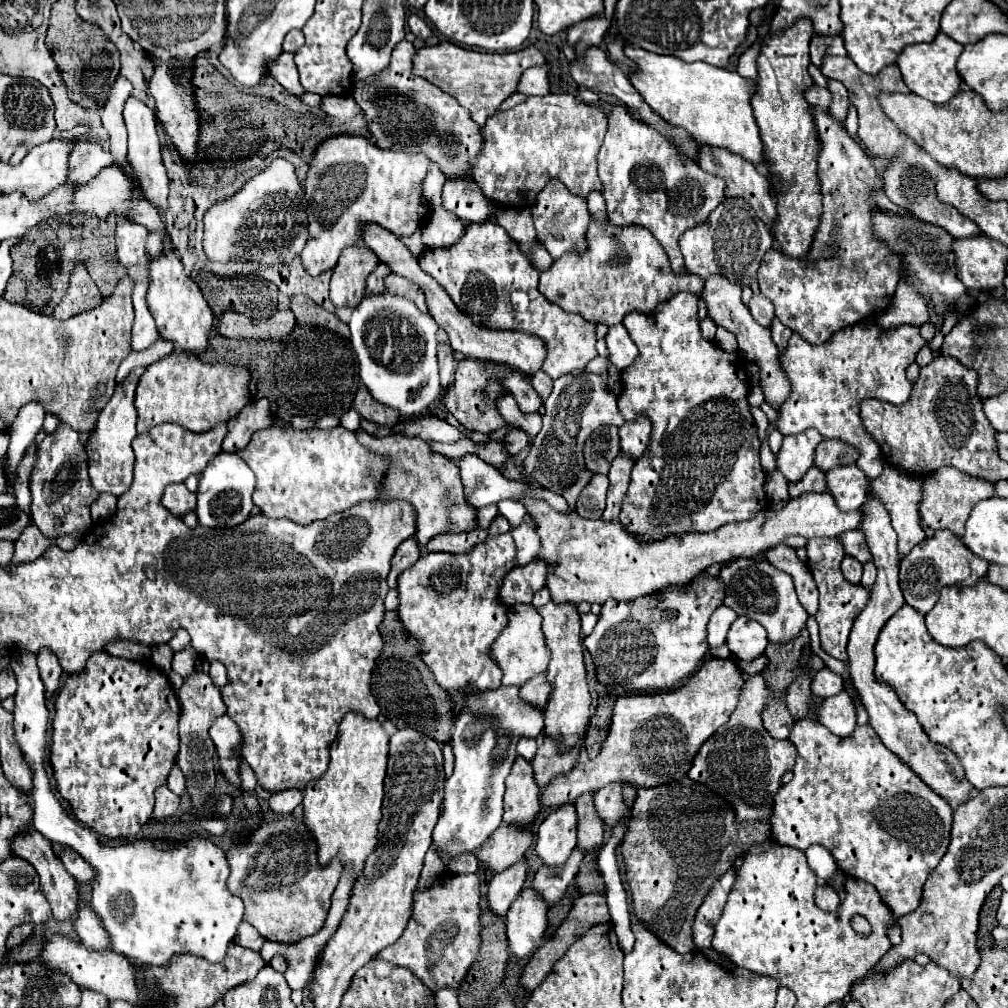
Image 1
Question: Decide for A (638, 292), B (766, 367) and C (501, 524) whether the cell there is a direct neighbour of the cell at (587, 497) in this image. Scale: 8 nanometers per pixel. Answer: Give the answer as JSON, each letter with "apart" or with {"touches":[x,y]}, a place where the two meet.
{"A":"apart","B":"apart","C":"apart"}

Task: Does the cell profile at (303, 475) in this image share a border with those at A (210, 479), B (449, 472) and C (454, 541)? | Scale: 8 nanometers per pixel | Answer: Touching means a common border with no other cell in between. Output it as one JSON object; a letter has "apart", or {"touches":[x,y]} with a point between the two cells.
{"A":{"touches":[253,474]},"B":{"touches":[378,455]},"C":"apart"}

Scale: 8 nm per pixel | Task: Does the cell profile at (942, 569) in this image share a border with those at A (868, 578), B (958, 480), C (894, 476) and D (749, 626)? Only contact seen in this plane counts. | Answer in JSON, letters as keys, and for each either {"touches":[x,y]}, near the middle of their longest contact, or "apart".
{"A":"apart","B":{"touches":[945,529]},"C":{"touches":[911,549]},"D":"apart"}

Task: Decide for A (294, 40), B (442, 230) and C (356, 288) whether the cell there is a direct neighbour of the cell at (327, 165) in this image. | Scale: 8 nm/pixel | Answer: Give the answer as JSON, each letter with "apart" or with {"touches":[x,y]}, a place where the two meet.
{"A":"apart","B":{"touches":[426,219]},"C":{"touches":[340,254]}}

